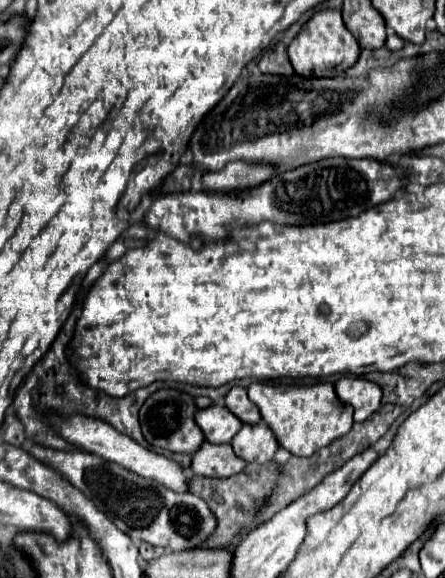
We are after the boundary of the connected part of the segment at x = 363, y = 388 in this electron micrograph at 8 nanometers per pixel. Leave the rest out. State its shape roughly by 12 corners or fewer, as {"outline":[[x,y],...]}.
{"outline":[[341,377],[337,397],[365,421],[381,403],[379,385]]}

